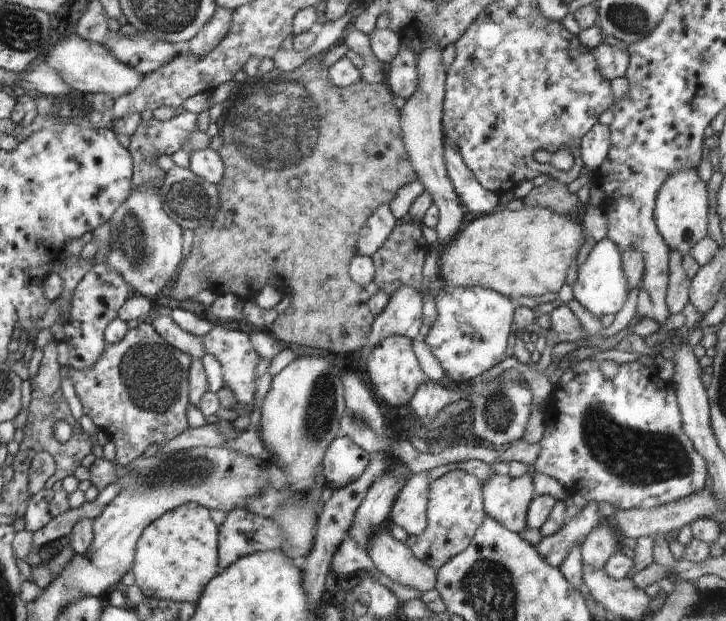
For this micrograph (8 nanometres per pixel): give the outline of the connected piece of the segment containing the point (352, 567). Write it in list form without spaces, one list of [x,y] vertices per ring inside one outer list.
[[[350,536],[339,544],[334,558],[331,562],[330,572],[334,575],[338,574],[339,582],[341,582],[346,576],[358,572],[358,570],[368,570],[372,572],[374,570],[374,563],[368,552],[358,547],[358,543]]]

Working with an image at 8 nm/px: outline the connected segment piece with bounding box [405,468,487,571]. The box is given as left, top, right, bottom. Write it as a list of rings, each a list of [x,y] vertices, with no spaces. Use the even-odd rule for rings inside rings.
[[[455,469],[432,481],[429,486],[427,527],[420,536],[410,535],[405,545],[418,559],[435,571],[444,566],[472,542],[486,513],[483,503],[483,482],[462,469]]]

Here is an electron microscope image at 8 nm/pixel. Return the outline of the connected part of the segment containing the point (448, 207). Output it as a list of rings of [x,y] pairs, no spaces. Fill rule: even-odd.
[[[433,39],[423,41],[423,49],[417,57],[418,86],[414,94],[406,99],[401,111],[401,127],[403,141],[417,174],[418,180],[430,193],[433,203],[439,208],[439,219],[435,226],[437,241],[440,244],[450,244],[460,232],[462,220],[466,213],[465,206],[459,201],[452,181],[448,178],[443,157],[444,140],[441,118],[443,115],[443,98],[445,95],[445,78],[447,68],[442,64],[442,49],[438,49]]]

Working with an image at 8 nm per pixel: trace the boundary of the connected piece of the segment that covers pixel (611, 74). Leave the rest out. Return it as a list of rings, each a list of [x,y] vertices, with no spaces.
[[[602,41],[591,51],[604,78],[611,81],[613,78],[624,77],[630,63],[630,55],[624,47]]]

